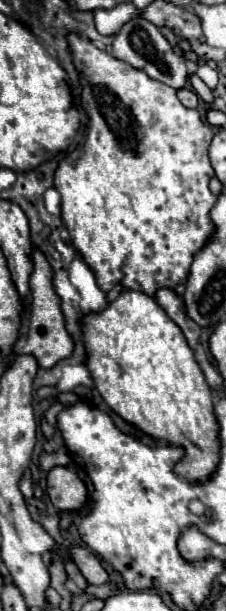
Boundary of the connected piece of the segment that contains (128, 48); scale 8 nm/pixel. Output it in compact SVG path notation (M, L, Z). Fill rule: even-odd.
M134 17L130 19L116 35L114 35L114 43L112 43L112 55L128 65L132 65L134 69L144 71L150 79L156 79L172 89L184 89L188 83L188 69L186 69L186 61L174 53L172 45L164 39L164 35L160 33L160 29L156 25L152 25L150 21L144 21L142 17Z

